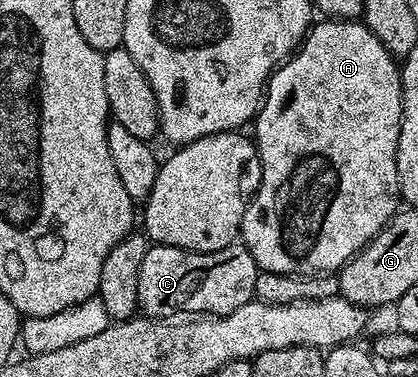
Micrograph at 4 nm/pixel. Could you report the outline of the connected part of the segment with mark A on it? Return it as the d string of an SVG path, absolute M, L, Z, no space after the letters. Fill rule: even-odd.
M322 19L302 38L301 45L292 56L283 61L270 74L262 104L252 122L253 140L256 142L257 160L262 160L262 182L258 194L247 204L242 220L241 244L252 255L252 259L264 273L283 273L284 275L321 275L333 273L342 268L350 258L355 257L368 242L381 231L400 209L400 190L398 187L398 168L396 151L400 139L402 122L402 71L399 62L372 35L372 31L358 19Z

